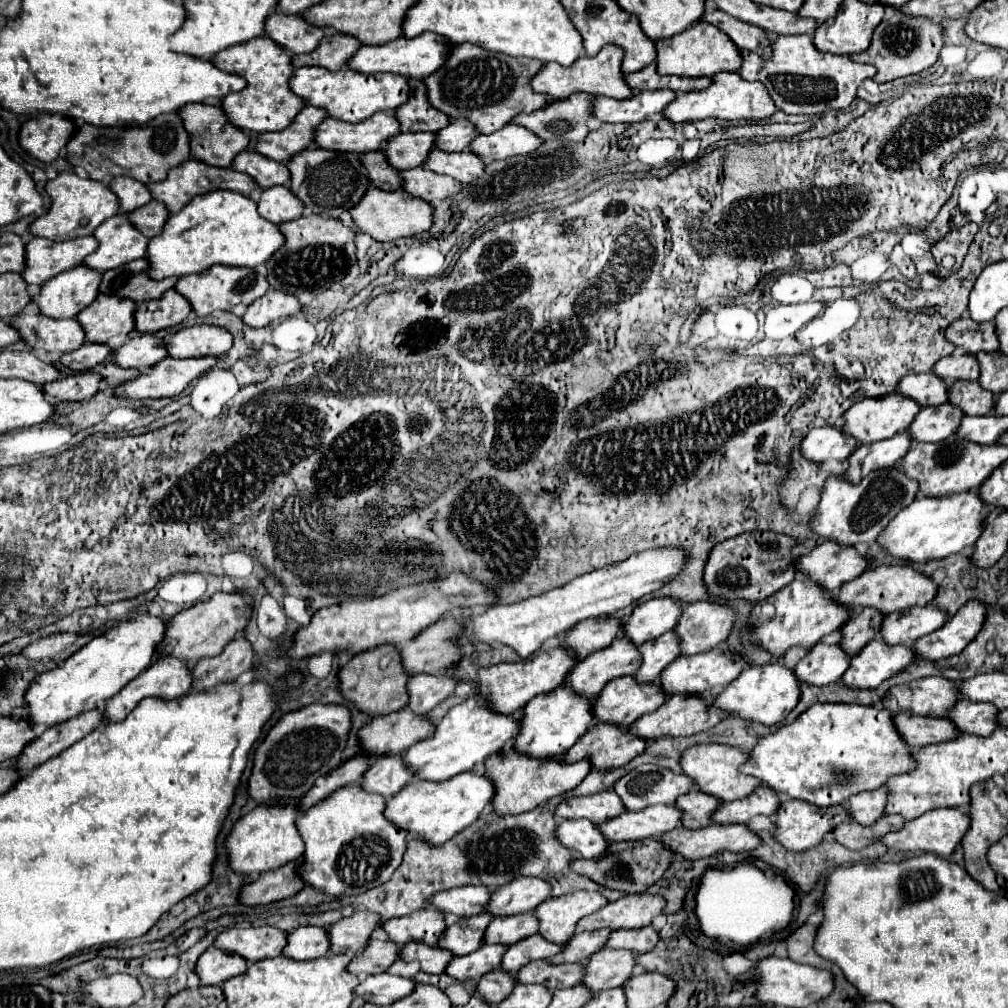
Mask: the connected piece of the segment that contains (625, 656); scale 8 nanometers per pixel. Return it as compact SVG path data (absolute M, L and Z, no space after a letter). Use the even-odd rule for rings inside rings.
M617 637L609 647L581 659L565 679L565 685L585 697L595 697L611 679L635 675L641 653L627 637Z

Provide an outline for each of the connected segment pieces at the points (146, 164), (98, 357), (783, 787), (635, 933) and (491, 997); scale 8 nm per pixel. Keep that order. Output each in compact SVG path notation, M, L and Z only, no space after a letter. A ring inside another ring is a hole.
M165 113L155 117L145 125L131 125L131 127L95 127L83 123L77 127L75 135L67 143L67 163L73 167L83 167L91 179L101 181L105 171L113 177L125 175L133 177L141 183L163 181L167 171L185 163L191 157L189 153L189 135L183 127L183 121L177 113Z
M85 343L79 349L61 355L61 363L73 371L87 371L93 369L95 365L107 361L111 355L111 349L107 345L99 345L99 343Z
M811 705L805 713L801 713L791 725L779 727L775 733L761 737L755 747L749 751L749 759L741 765L741 773L759 779L763 785L771 787L777 793L785 793L793 799L803 799L813 805L829 807L841 805L851 795L861 791L879 789L891 775L907 773L915 767L911 759L911 749L899 737L893 719L887 709L881 707L863 707L863 705Z
M653 927L641 929L619 929L611 931L605 947L609 949L629 949L637 953L647 953L659 941L659 933Z
M501 969L483 975L483 977L475 983L475 991L477 991L485 1001L489 1001L489 1005L501 1003L501 1001L513 991L513 987L515 987L515 979L513 979L509 973L501 971Z

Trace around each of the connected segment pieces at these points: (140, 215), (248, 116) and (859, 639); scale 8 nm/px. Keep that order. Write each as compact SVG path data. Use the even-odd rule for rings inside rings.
M149 201L141 209L129 211L127 215L129 215L129 221L133 223L133 227L139 229L147 239L151 239L161 233L163 225L169 217L169 211L165 209L165 205L159 205L157 201Z
M255 37L247 43L239 43L229 49L223 49L221 53L215 55L213 65L225 73L245 77L247 81L245 89L227 95L221 101L221 109L225 111L225 117L233 121L237 129L257 131L257 133L281 131L293 121L295 113L299 113L299 109L305 105L289 89L289 77L293 73L289 53L285 53L285 49L273 43L269 37Z
M861 609L857 611L843 627L841 627L841 645L843 649L853 655L859 653L879 631L881 631L881 613L877 609Z

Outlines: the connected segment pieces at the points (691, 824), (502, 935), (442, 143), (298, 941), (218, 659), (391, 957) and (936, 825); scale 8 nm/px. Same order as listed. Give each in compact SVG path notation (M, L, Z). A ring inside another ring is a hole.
M691 789L689 793L677 797L675 807L683 811L681 823L687 829L701 829L711 825L711 815L713 811L721 805L721 801L717 801L711 795L705 795L697 789Z
M523 913L519 917L495 917L485 929L485 943L513 945L529 935L535 935L537 927L533 913Z
M451 119L445 129L437 131L435 147L441 151L463 151L477 137L475 127L465 119Z
M297 927L287 935L283 955L295 961L325 957L329 951L329 935L325 927Z
M237 637L225 645L223 653L199 659L199 663L193 667L193 687L197 687L197 691L207 691L217 681L235 681L251 667L253 647L245 637Z
M381 933L379 937L373 937L369 941L369 945L365 945L363 953L355 955L347 969L349 973L357 975L357 977L367 977L367 975L377 975L383 973L393 961L397 961L399 957L399 945L389 941L385 933Z
M943 807L943 809L933 809L929 813L923 813L921 817L913 819L913 821L907 821L901 831L893 831L893 833L887 833L885 837L881 837L881 843L885 847L893 847L893 849L899 849L899 851L935 853L935 855L947 857L957 847L957 843L965 835L967 827L969 827L967 813L959 813L957 809Z

